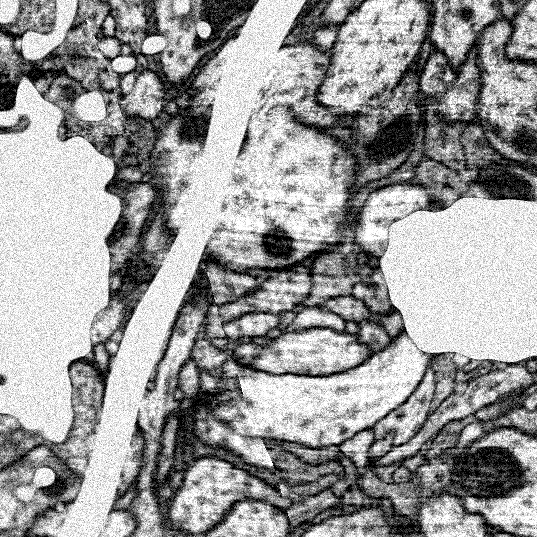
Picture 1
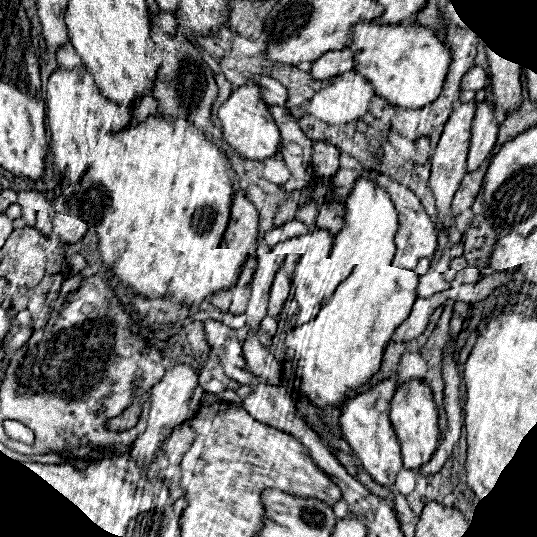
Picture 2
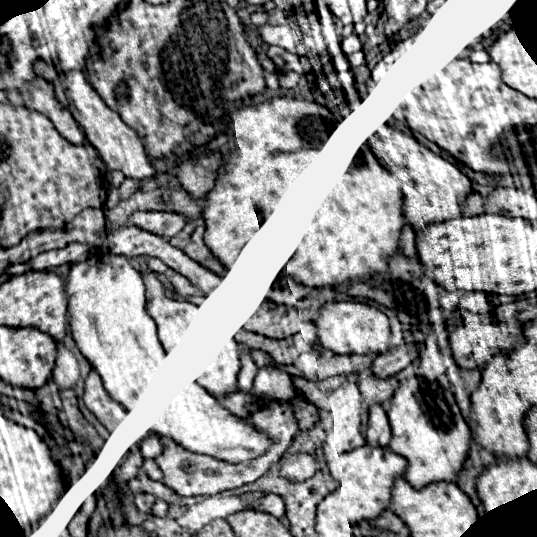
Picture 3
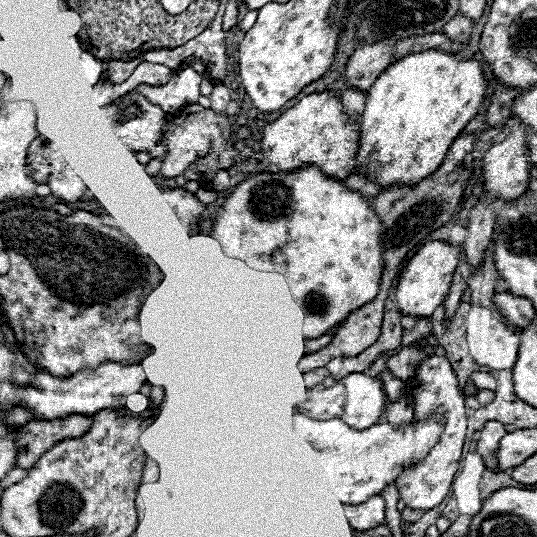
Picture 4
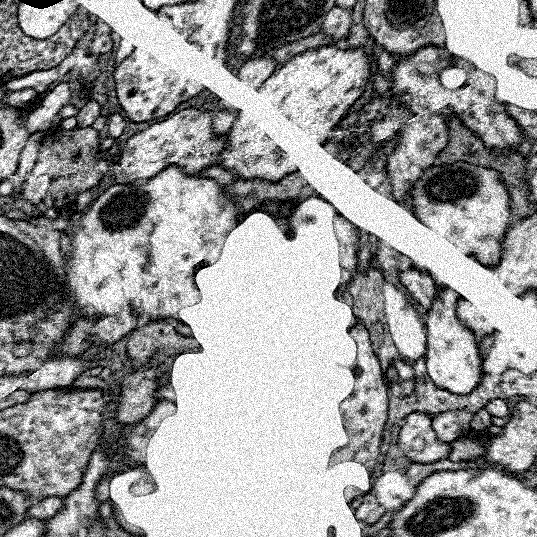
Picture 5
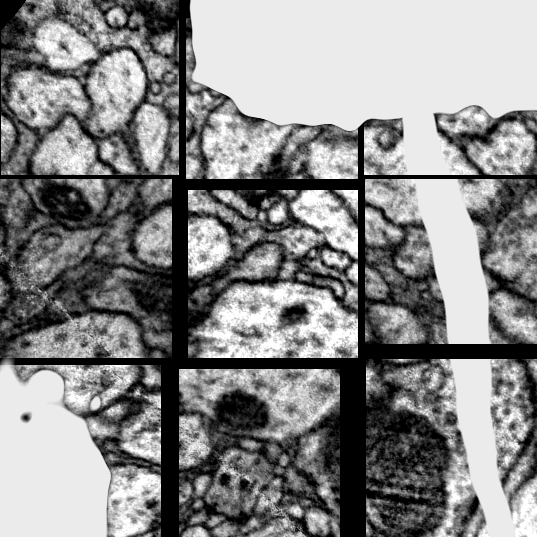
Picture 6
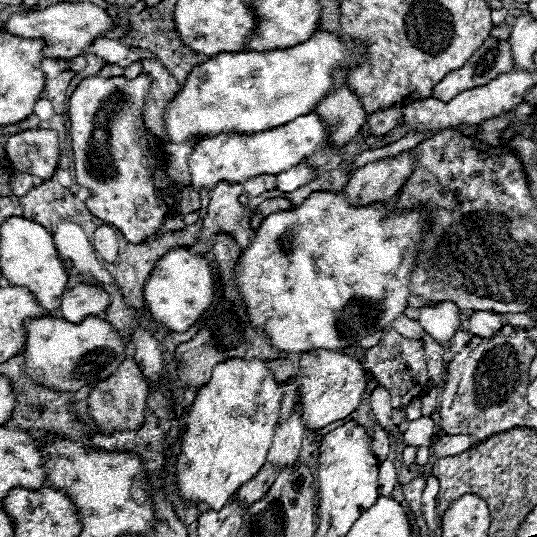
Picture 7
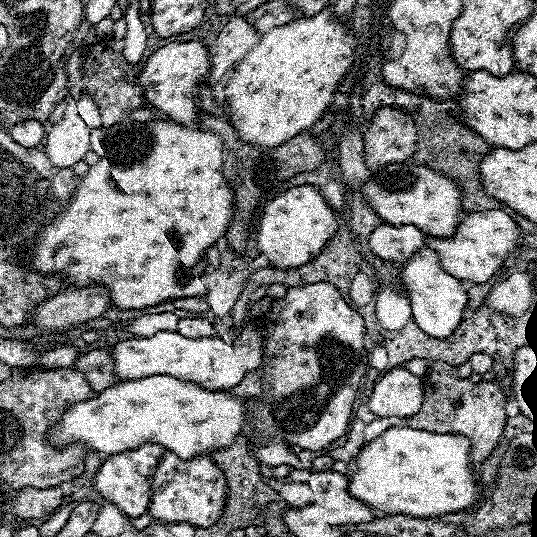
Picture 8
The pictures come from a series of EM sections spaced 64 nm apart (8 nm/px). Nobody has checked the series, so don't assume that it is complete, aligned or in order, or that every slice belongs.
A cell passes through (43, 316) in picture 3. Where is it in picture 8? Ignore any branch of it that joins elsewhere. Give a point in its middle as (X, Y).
(123, 479)

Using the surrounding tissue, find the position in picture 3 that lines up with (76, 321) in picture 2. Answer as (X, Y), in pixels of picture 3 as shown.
(231, 63)

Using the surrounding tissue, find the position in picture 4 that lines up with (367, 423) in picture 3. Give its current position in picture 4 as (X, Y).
(510, 316)

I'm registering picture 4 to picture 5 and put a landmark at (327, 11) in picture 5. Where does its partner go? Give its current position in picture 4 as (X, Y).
(443, 20)

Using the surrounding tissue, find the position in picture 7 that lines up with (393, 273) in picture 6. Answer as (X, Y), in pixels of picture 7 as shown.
(331, 157)

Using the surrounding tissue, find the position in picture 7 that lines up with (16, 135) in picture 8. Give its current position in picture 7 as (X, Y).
(493, 315)

